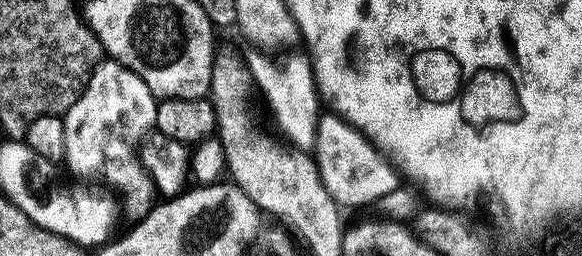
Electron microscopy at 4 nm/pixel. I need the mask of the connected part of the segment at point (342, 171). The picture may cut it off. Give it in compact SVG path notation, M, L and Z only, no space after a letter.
M332 112L318 117L317 129L313 131L311 153L313 161L317 163L323 188L338 207L372 207L380 198L387 196L387 192L398 189L399 174L389 159L354 126Z

